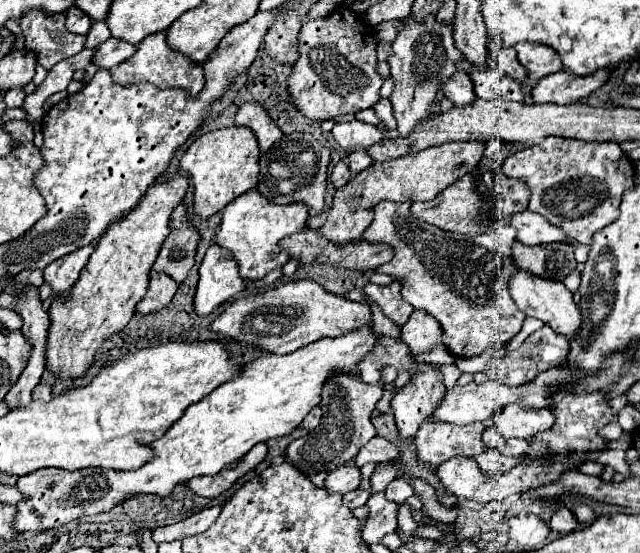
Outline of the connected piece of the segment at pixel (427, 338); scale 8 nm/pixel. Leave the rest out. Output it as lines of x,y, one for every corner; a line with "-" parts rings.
414,309
408,323
402,327
402,341
410,347
410,353
422,353
440,343
442,329
434,317
422,309

